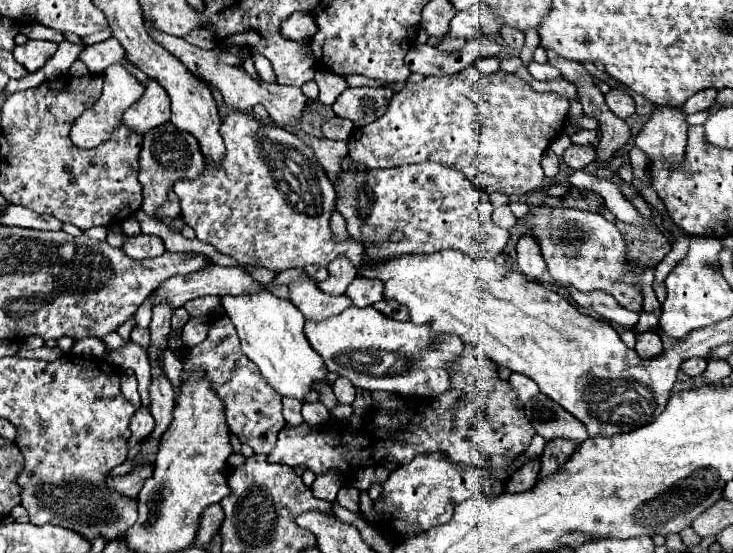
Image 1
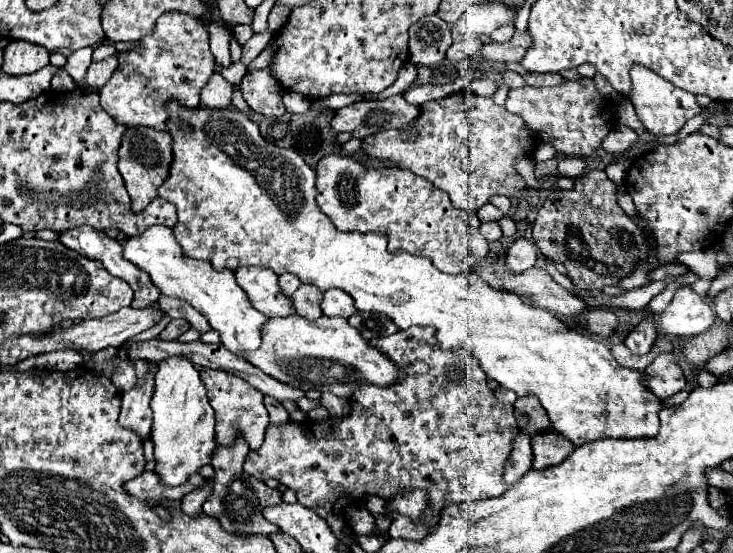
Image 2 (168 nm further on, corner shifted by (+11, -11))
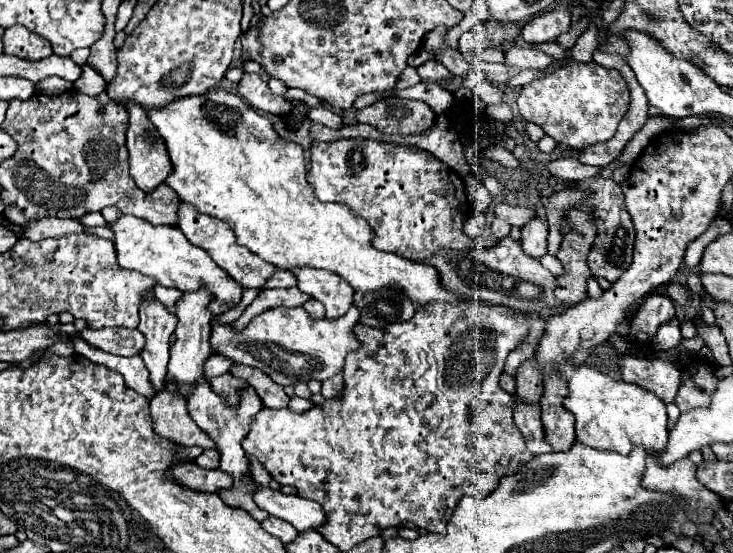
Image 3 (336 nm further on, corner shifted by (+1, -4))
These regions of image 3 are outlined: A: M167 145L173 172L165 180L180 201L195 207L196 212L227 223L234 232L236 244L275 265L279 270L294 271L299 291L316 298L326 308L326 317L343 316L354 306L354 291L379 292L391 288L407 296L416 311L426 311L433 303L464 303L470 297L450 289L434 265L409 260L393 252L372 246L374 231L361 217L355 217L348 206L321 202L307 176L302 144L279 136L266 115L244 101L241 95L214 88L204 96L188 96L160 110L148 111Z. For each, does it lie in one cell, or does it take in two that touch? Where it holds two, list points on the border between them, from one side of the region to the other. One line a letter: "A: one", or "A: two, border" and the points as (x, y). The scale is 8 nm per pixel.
A: two, border (294, 270), (296, 267), (315, 267), (332, 271), (338, 274), (353, 291)

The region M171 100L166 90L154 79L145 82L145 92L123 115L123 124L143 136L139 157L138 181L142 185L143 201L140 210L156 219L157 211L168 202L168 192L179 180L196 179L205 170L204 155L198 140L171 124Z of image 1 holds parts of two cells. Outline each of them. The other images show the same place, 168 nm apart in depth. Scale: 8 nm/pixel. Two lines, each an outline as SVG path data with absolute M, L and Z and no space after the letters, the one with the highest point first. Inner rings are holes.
M154 79L145 82L145 92L123 115L123 124L143 136L171 118L171 100Z
M171 121L143 134L138 175L138 181L142 185L143 201L139 209L150 218L156 219L157 211L168 202L168 192L174 184L179 180L199 177L205 170L205 163L198 140L192 134L176 128Z

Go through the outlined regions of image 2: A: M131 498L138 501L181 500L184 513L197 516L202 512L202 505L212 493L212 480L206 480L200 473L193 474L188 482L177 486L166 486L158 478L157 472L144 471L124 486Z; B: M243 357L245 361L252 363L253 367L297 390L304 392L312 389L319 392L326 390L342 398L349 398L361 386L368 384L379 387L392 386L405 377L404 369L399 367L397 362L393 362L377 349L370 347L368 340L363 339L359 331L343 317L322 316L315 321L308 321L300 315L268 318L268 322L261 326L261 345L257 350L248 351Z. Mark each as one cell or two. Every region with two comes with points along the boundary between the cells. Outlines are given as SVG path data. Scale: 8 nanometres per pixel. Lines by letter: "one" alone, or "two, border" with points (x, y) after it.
A: two, border (206, 480), (201, 486), (191, 490), (180, 499)
B: one

